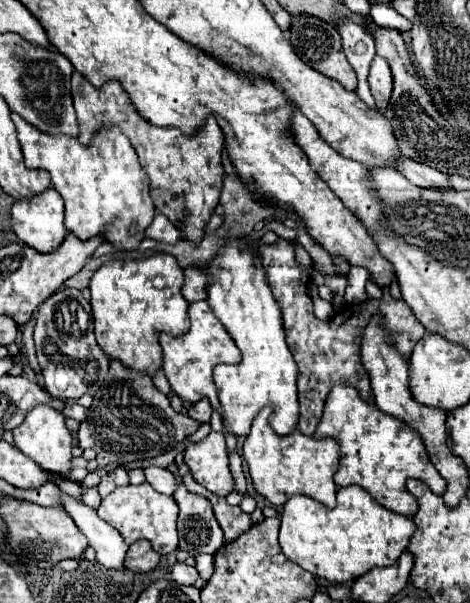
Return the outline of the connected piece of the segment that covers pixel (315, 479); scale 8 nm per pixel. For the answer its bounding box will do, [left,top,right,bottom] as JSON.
[243,406,339,508]

